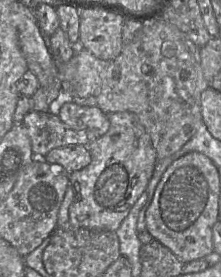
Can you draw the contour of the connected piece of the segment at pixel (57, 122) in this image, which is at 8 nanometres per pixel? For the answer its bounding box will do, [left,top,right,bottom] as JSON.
[21,109,92,158]

